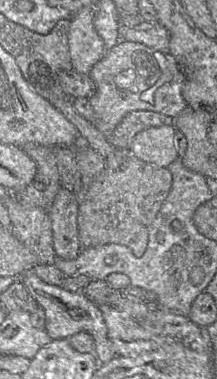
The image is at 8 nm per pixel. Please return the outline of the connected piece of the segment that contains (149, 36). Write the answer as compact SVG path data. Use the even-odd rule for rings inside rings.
M119 18L119 38L154 49L168 50L170 35L168 30L157 21L143 22L134 27L123 27L120 25Z

